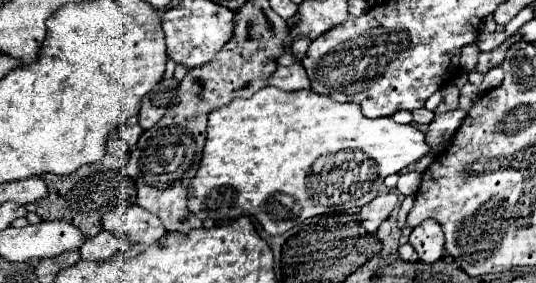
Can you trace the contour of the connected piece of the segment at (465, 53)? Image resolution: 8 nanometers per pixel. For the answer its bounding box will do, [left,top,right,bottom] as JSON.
[461,41,479,71]

